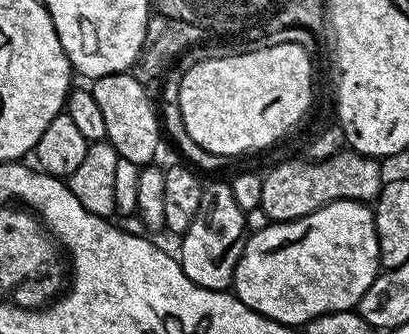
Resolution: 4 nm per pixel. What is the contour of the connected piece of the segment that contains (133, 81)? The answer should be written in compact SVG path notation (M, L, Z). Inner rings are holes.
M133 73L106 74L93 79L92 93L100 112L104 115L105 141L113 146L119 158L136 164L139 168L151 165L158 154L158 134L160 138L160 114L150 103L150 94L145 85Z

